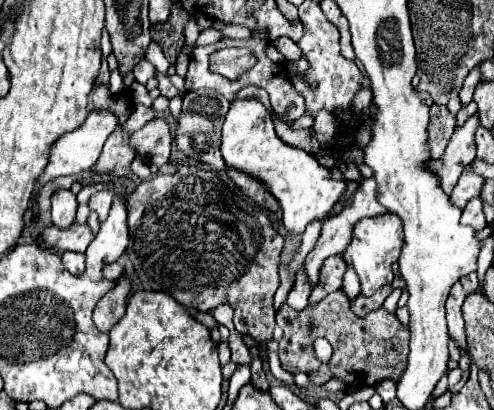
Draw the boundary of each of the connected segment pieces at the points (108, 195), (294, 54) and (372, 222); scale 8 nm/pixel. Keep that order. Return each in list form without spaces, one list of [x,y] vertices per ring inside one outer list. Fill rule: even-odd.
[[[102,190],[102,192],[98,192],[98,194],[94,194],[90,198],[90,204],[88,206],[90,206],[90,210],[98,212],[100,222],[104,222],[108,218],[108,210],[112,206],[112,198],[114,198],[114,192],[112,190]]]
[[[278,38],[278,40],[274,42],[274,46],[276,46],[276,50],[278,50],[286,60],[298,60],[298,58],[302,58],[302,50],[296,46],[296,42],[292,42],[292,40],[288,40],[288,38]]]
[[[374,216],[374,218],[364,218],[354,226],[354,236],[350,246],[344,250],[344,260],[348,264],[354,266],[360,284],[362,284],[362,294],[364,296],[372,296],[380,286],[390,284],[394,274],[392,274],[392,264],[398,260],[400,256],[400,248],[402,248],[402,228],[400,228],[400,220],[396,220],[396,216]]]

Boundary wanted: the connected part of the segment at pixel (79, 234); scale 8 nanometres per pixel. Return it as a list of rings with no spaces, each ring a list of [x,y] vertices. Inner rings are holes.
[[[74,222],[70,228],[60,230],[54,226],[48,226],[40,236],[38,242],[44,248],[50,248],[58,254],[64,254],[66,250],[74,250],[74,252],[86,252],[88,244],[94,240],[88,224],[78,224]]]

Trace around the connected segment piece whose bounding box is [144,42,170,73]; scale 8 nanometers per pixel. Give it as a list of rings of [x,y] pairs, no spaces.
[[[150,42],[148,54],[145,54],[144,58],[150,61],[154,65],[156,71],[160,73],[165,73],[166,70],[168,70],[168,66],[170,66],[170,62],[166,60],[162,48],[160,48],[158,44],[154,44],[154,42]]]

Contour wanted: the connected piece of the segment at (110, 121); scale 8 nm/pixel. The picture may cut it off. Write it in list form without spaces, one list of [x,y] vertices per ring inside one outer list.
[[[92,110],[90,116],[86,118],[86,122],[84,122],[80,128],[76,128],[76,130],[64,134],[60,140],[54,142],[54,146],[52,146],[52,150],[50,150],[50,162],[48,162],[44,174],[38,178],[36,190],[38,190],[42,184],[46,184],[48,180],[54,180],[54,178],[58,178],[58,176],[72,174],[72,170],[80,170],[80,172],[90,170],[90,168],[96,164],[98,156],[100,156],[100,150],[102,150],[102,146],[104,146],[104,140],[106,140],[114,130],[116,130],[116,116],[112,116],[112,112],[96,112],[96,110]]]

